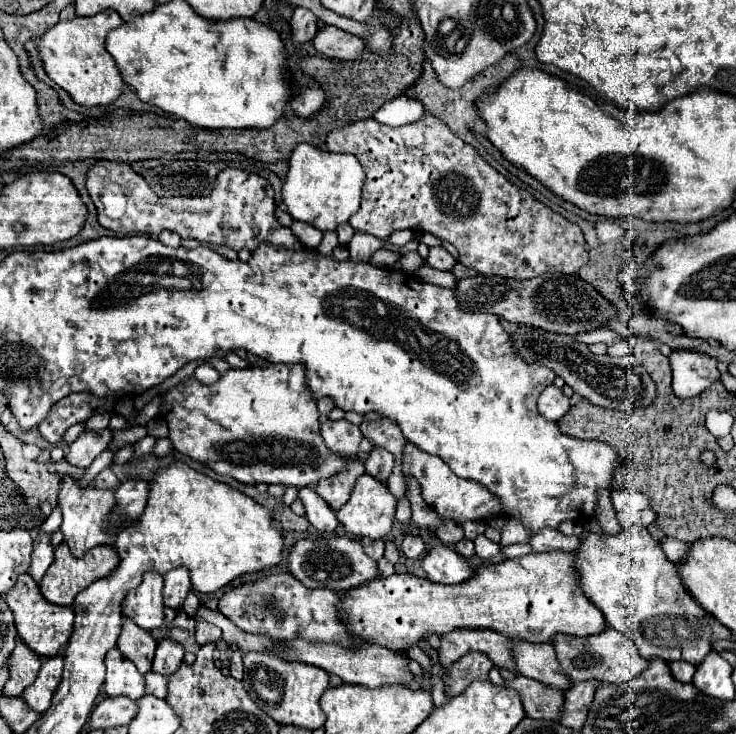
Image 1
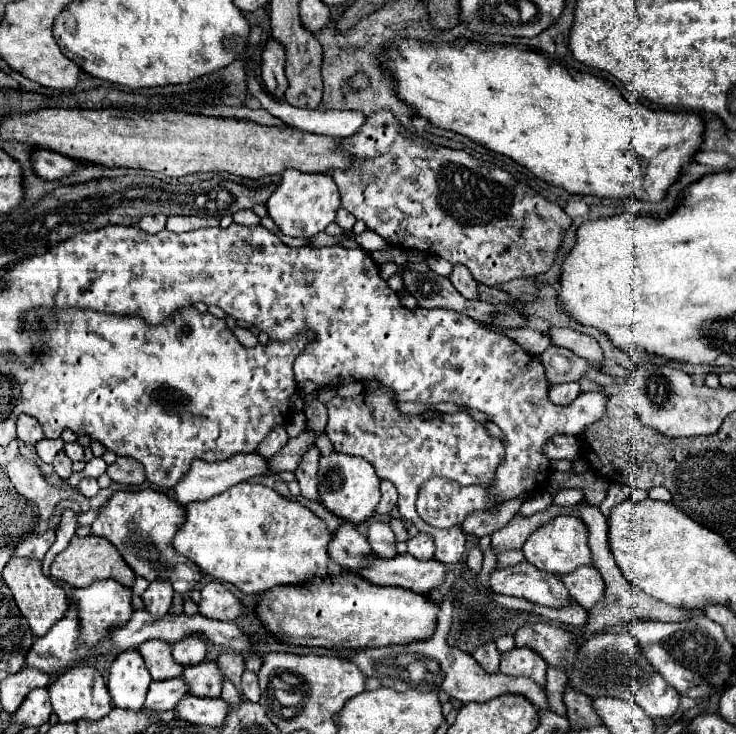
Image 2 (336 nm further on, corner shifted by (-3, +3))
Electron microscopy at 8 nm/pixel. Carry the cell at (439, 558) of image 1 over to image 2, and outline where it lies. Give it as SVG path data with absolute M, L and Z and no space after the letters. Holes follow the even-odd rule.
M526 561L506 569L494 569L490 573L490 587L496 593L520 597L552 609L574 605L574 599L570 599L570 593L556 575L550 575L548 571L538 571Z

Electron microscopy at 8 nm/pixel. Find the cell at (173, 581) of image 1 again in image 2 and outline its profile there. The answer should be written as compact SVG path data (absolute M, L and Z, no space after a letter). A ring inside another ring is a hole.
M160 581L160 583L150 583L150 587L142 593L142 601L144 601L144 609L150 611L150 615L154 615L154 619L162 619L162 615L166 615L170 603L172 603L172 585L168 581Z

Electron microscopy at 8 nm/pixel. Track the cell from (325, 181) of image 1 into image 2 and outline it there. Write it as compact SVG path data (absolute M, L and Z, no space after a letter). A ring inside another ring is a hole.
M286 169L282 175L282 183L270 195L266 209L272 221L284 235L290 237L312 237L324 231L334 219L340 207L340 193L332 179L332 175L320 173L302 173L296 169Z

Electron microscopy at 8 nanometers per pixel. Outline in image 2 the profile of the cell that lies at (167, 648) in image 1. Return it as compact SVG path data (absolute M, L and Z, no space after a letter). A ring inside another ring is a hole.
M200 637L180 639L178 643L172 645L172 655L184 667L198 665L198 663L202 663L206 659L206 643Z

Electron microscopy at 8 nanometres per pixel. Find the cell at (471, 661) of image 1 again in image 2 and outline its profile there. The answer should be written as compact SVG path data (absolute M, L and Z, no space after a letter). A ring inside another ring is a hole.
M494 641L484 643L472 653L472 656L485 671L494 671L496 673L498 667L500 667L500 651L496 649Z

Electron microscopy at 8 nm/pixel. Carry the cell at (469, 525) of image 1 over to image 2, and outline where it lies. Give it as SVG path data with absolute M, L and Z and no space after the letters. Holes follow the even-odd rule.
M522 493L518 495L516 499L512 499L510 503L504 503L500 513L484 513L484 511L474 511L470 515L466 515L464 523L462 523L462 529L470 535L476 535L476 537L482 537L482 535L492 535L494 531L502 529L522 507L522 503L528 499L528 493Z

